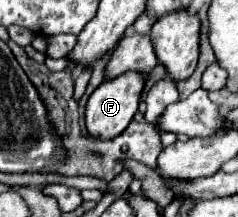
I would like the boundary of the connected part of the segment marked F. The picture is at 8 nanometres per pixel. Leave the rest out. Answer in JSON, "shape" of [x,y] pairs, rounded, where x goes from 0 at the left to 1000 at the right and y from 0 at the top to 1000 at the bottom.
{"shape":[[[513,341],[504,359],[429,378],[387,424],[387,442],[370,452],[370,479],[361,479],[370,618],[412,636],[412,645],[462,645],[462,636],[513,618],[529,599],[529,581],[546,571],[555,535],[580,507],[580,461],[588,461],[597,396],[605,396],[605,359],[571,359],[571,341]]]}

